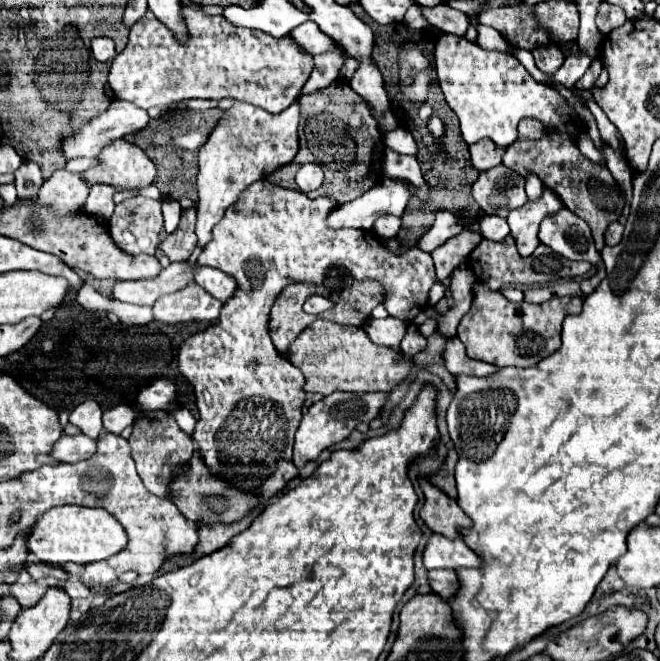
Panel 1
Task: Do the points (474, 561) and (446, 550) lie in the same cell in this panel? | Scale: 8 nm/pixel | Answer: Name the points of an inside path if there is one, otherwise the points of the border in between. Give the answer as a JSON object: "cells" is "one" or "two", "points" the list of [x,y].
{"cells":"one","points":[[449,563]]}

